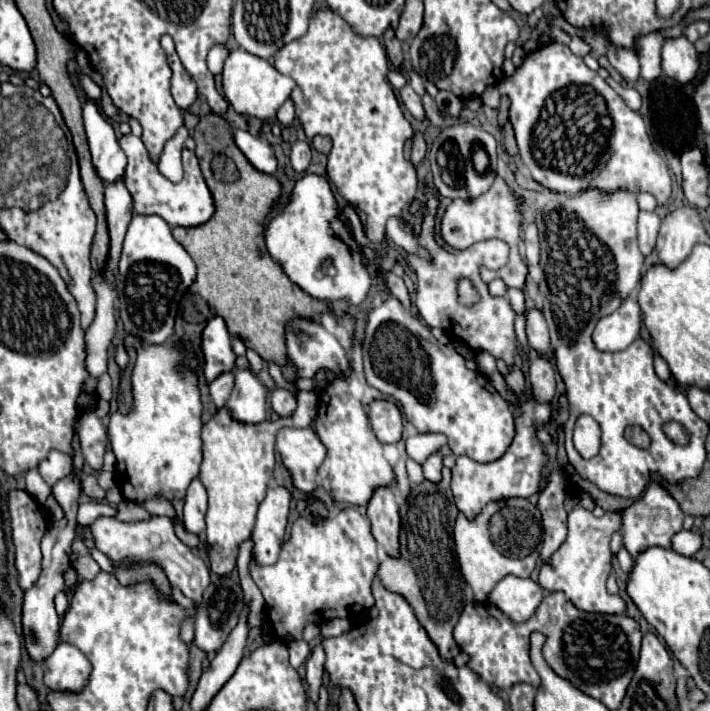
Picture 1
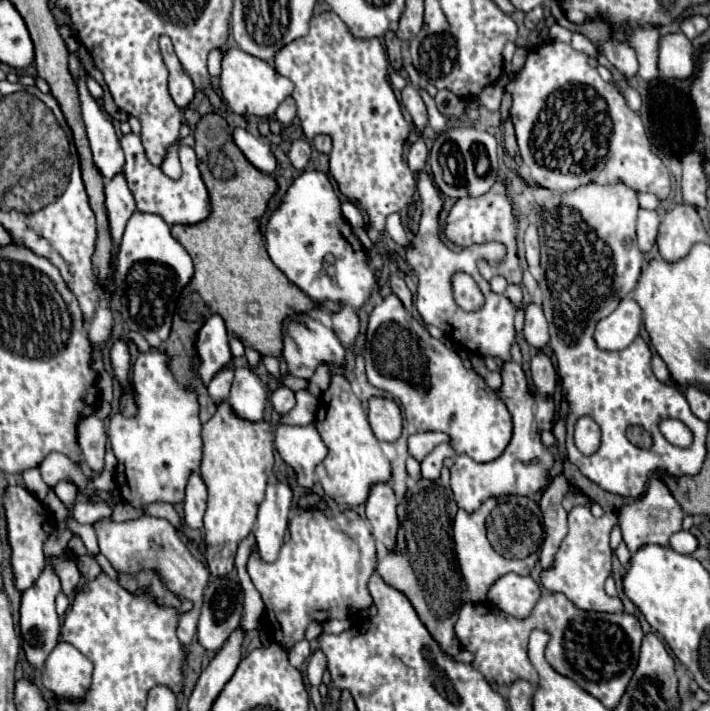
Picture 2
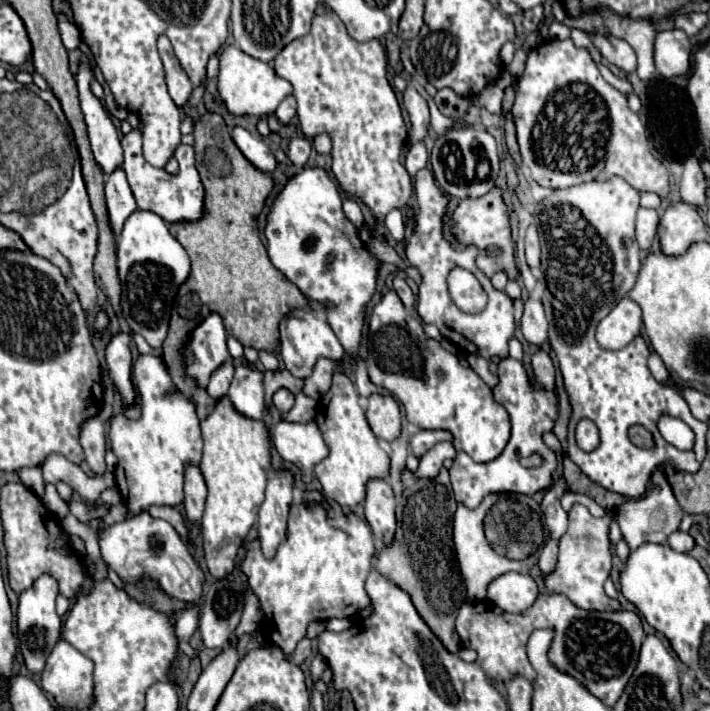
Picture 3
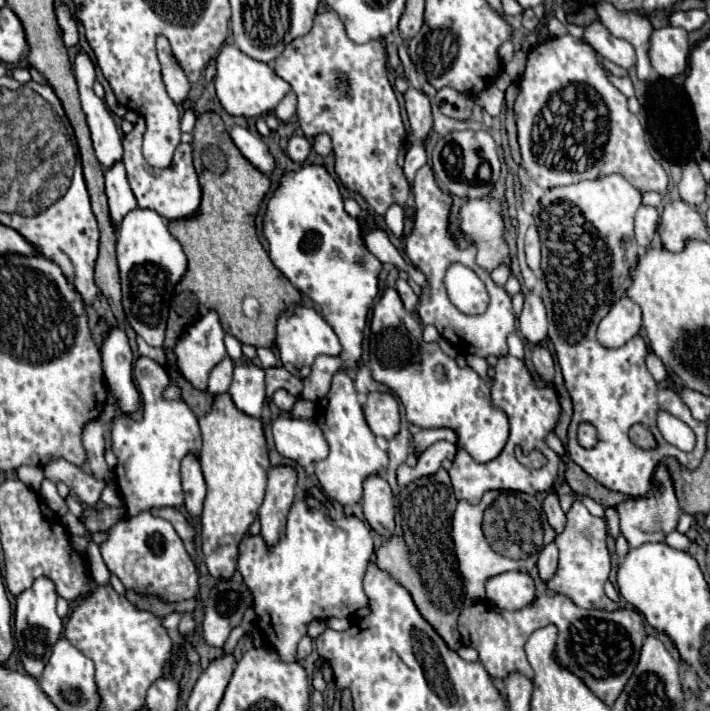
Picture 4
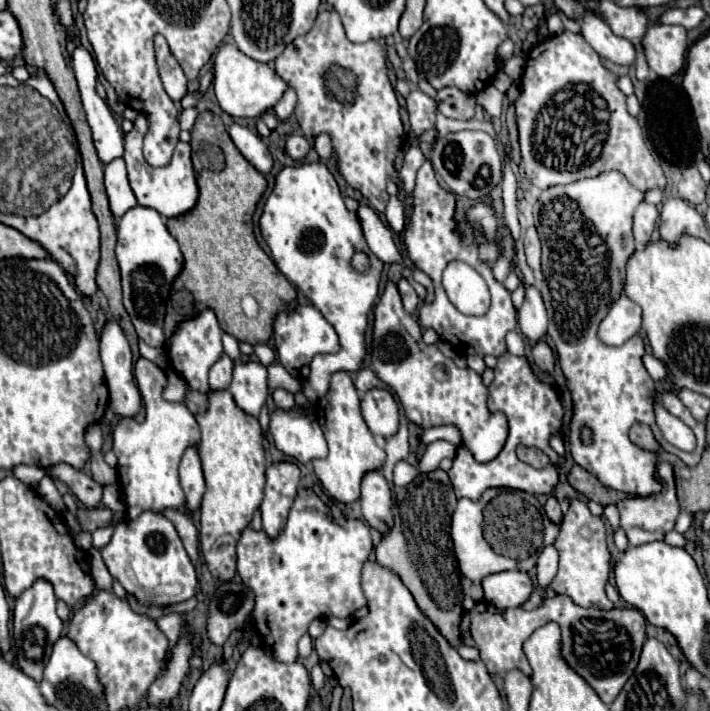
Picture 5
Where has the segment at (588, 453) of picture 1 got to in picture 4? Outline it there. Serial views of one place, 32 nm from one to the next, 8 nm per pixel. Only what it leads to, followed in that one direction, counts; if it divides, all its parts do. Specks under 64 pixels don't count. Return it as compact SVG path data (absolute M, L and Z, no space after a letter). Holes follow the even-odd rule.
M580 424L578 428L578 442L584 446L584 448L590 448L596 444L596 432L590 424Z

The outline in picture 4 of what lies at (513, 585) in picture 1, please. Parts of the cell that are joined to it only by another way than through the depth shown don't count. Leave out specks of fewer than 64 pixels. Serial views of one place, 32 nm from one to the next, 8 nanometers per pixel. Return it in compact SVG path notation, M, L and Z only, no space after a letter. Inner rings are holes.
M502 572L486 580L486 600L502 610L524 608L534 596L534 580L524 572Z

